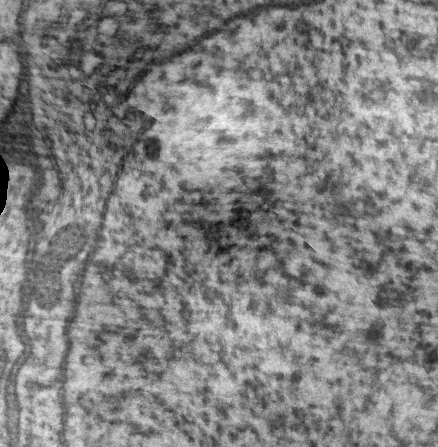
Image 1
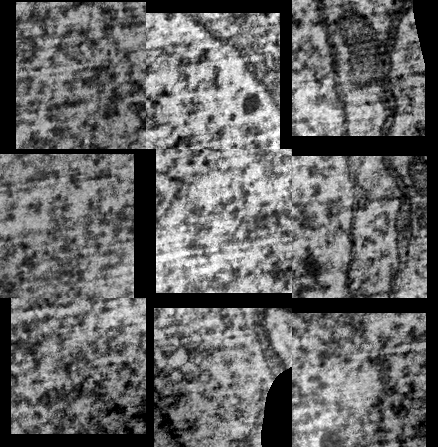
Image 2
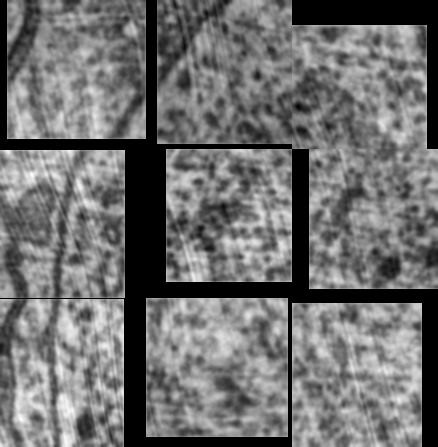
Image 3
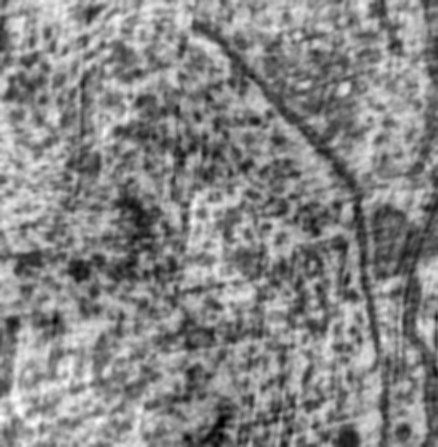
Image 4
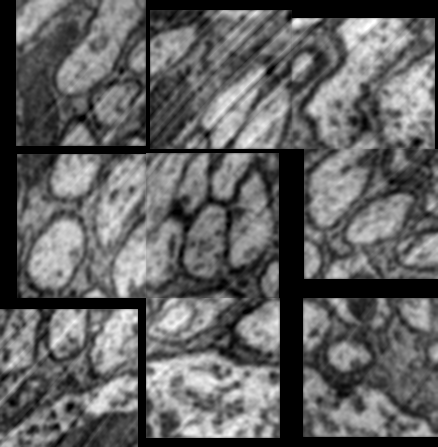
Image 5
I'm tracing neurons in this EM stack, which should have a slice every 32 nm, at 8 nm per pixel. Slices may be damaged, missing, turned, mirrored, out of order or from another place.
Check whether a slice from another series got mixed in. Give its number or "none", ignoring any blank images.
5

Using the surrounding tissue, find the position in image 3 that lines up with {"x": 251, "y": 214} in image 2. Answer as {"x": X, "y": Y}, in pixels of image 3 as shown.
{"x": 165, "y": 372}

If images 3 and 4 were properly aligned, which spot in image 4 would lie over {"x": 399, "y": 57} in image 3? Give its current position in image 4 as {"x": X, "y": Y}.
{"x": 26, "y": 51}

